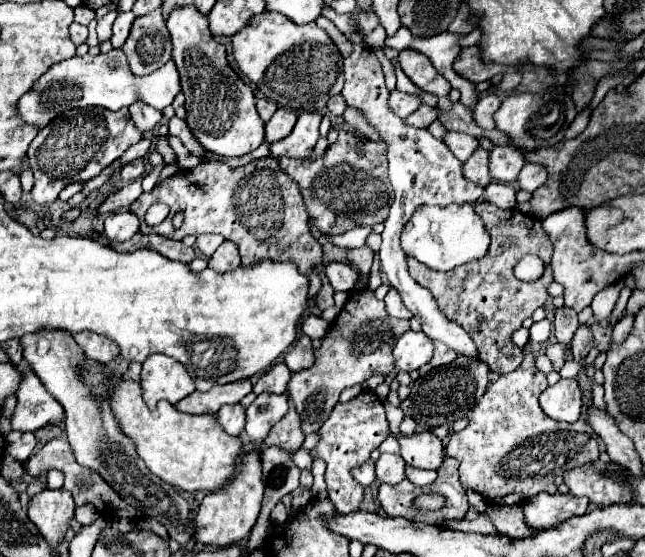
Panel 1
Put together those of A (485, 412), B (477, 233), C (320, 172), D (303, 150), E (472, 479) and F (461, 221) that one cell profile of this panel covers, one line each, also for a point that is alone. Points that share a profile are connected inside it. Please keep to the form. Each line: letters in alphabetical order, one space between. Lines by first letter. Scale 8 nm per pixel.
A E
B F
C
D

